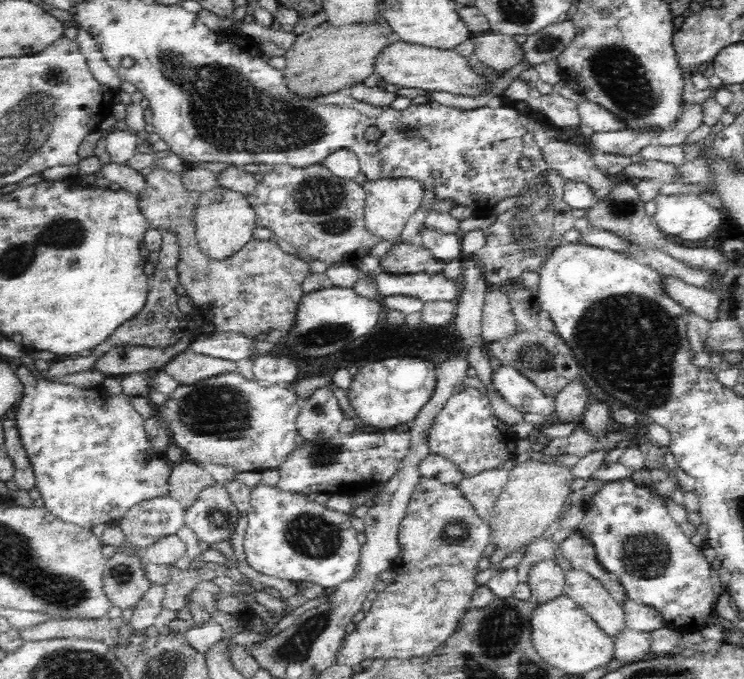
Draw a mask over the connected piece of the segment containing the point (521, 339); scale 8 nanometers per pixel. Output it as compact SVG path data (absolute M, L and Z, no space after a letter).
M511 279L503 287L510 299L515 318L514 334L508 338L498 338L492 342L483 343L489 355L494 356L503 366L510 366L527 376L542 393L556 397L573 379L580 374L579 362L574 351L556 332L547 332L538 327L540 305L537 296L532 296L530 290L524 288L521 279Z

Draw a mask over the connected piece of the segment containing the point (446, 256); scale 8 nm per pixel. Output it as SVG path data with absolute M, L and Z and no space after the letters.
M423 222L417 237L417 242L430 250L434 258L446 263L460 259L464 254L461 233L448 233Z

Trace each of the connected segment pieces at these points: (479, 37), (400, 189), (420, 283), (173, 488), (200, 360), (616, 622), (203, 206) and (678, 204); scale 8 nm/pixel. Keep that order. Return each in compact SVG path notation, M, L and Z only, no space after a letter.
M492 32L472 34L473 59L497 71L506 71L523 61L522 47L513 36Z
M378 178L363 184L367 192L364 211L366 228L372 234L381 235L382 241L398 240L406 221L424 200L425 182L416 178Z
M381 269L369 275L376 283L376 289L382 296L402 294L413 296L422 302L428 300L456 301L458 298L458 279L448 279L442 273L430 275L418 274L388 274Z
M183 457L180 462L172 464L169 496L177 499L184 510L190 510L198 500L200 492L214 483L216 483L215 478L212 478L204 467Z
M186 350L170 360L162 370L182 385L195 385L204 379L236 371L236 363L229 359L211 358Z
M568 568L564 574L564 595L577 602L615 640L618 630L625 626L623 607L618 606L608 589L583 568Z
M216 186L212 190L196 195L196 198L194 244L206 260L225 261L253 239L252 233L257 227L256 217L245 195Z
M688 192L688 194L670 194L670 196L658 193L658 196L653 198L657 205L653 222L658 226L658 230L676 240L680 245L704 242L722 222L722 218L720 218L722 214L719 209L712 207L711 200L712 198L708 197L706 193L690 194Z

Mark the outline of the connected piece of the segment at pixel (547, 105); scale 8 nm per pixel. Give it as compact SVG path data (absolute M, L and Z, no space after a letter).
M553 93L539 97L542 112L546 114L548 123L554 128L578 127L580 121L577 103L561 94Z

